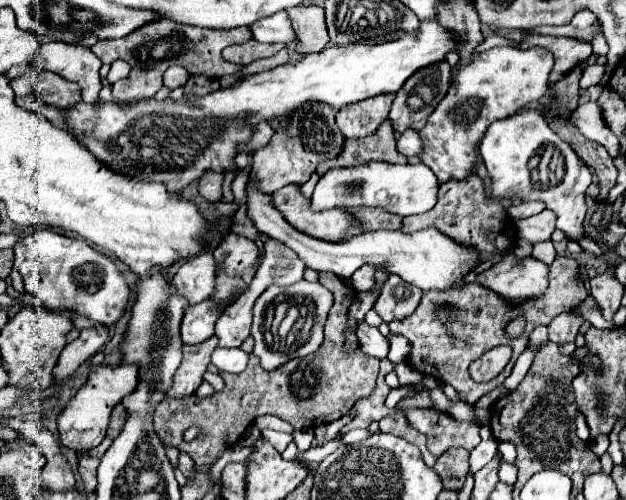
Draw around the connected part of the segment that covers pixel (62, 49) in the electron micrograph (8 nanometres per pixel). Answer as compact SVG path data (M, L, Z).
M46 42L40 44L30 64L40 66L42 70L52 70L66 80L78 82L82 88L82 100L86 104L100 102L98 94L102 90L102 82L98 70L102 62L100 58L96 58L96 54L92 54L90 48L64 42Z

